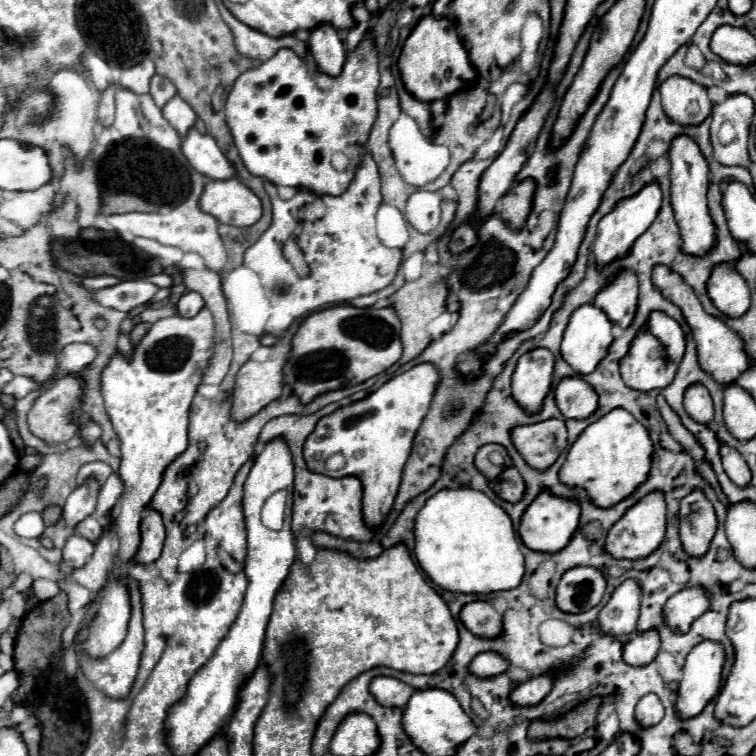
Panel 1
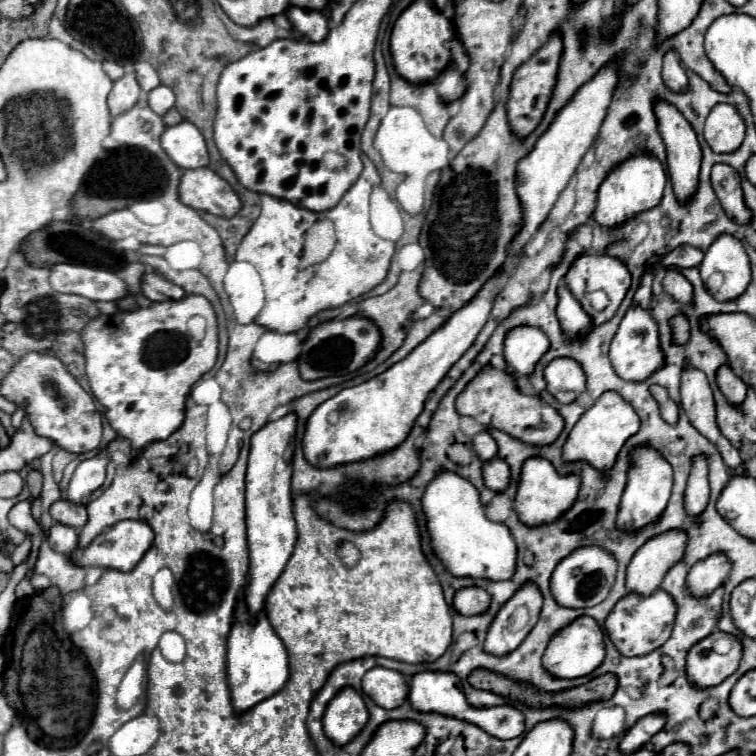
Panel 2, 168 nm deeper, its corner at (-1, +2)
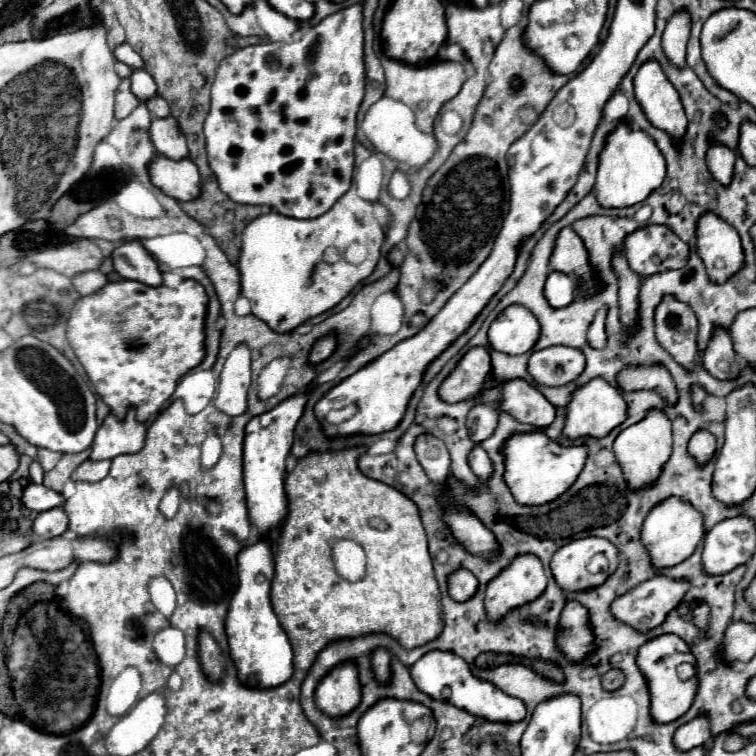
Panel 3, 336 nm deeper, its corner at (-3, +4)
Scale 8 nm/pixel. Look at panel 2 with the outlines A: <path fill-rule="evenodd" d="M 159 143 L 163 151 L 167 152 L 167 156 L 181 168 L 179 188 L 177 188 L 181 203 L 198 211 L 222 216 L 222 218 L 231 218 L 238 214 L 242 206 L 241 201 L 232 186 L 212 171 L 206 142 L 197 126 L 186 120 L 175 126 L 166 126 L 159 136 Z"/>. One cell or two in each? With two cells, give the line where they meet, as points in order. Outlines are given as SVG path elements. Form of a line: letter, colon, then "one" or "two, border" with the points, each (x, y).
A: two, border (210, 166), (195, 168), (181, 169)

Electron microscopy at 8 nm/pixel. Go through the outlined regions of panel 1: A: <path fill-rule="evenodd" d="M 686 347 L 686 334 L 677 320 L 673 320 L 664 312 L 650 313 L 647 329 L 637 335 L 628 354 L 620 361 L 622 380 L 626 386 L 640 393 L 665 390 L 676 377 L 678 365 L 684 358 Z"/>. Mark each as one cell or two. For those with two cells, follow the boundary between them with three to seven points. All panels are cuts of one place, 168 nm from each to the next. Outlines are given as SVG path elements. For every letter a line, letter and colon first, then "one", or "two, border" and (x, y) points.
A: two, border (646, 330), (656, 338), (666, 354), (677, 365)

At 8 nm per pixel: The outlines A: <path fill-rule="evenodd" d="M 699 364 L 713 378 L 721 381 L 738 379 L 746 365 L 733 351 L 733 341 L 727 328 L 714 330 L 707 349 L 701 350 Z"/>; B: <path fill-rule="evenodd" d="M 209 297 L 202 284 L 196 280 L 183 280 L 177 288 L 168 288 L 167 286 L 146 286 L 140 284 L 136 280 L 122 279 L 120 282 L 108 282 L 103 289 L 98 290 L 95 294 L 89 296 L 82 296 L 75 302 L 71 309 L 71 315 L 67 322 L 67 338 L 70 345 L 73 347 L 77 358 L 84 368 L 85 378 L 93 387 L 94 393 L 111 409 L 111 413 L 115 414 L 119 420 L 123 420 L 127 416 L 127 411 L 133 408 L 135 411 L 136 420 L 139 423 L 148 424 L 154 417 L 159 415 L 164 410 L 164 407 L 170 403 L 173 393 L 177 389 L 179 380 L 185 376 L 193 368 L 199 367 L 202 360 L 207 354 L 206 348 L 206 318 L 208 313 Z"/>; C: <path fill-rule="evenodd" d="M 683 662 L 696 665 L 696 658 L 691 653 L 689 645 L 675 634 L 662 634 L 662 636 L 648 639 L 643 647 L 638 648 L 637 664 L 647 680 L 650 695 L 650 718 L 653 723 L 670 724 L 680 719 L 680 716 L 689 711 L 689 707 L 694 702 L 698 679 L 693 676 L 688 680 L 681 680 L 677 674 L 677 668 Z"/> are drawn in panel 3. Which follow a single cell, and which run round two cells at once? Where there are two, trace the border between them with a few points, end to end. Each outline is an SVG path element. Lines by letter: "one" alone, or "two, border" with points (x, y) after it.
A: one
B: one
C: one

